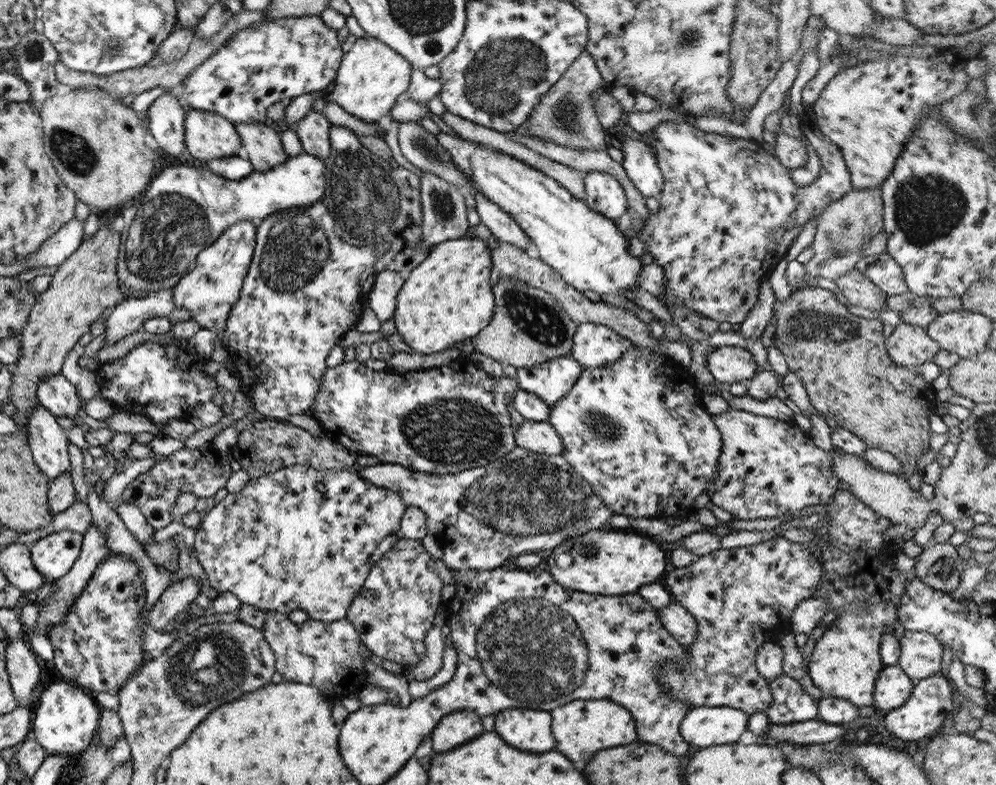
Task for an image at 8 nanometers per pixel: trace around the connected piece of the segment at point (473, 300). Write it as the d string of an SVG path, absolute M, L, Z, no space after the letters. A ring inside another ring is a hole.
M463 236L459 239L435 243L428 252L427 258L409 272L407 280L399 288L392 314L395 329L401 340L413 352L421 354L433 354L447 349L459 340L467 340L475 336L487 326L494 308L493 294L489 286L492 263L485 241Z

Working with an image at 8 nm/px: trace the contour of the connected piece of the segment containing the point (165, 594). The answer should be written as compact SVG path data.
M183 577L167 585L165 590L158 592L155 604L145 617L145 622L149 622L147 626L157 631L164 628L179 612L188 610L188 604L201 592L201 580L195 577Z

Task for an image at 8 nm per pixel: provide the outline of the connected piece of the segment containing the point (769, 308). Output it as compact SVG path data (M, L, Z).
M764 280L760 284L756 302L749 313L746 314L743 322L740 322L739 334L743 340L757 340L760 338L772 318L775 300L771 284Z

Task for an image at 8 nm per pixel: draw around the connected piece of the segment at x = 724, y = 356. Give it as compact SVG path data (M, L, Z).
M733 346L713 348L706 356L706 367L715 380L727 385L746 382L759 370L750 352Z

